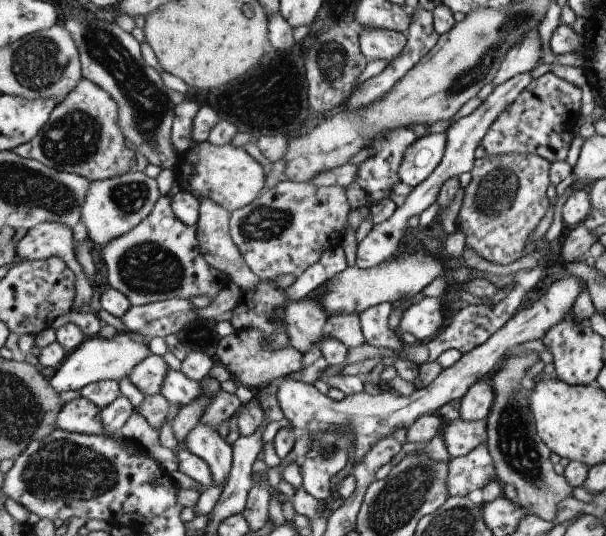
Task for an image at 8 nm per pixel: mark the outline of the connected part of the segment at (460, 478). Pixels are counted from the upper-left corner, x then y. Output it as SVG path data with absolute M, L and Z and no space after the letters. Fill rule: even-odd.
M487 443L460 458L452 458L448 475L451 496L466 496L496 480L496 467Z

